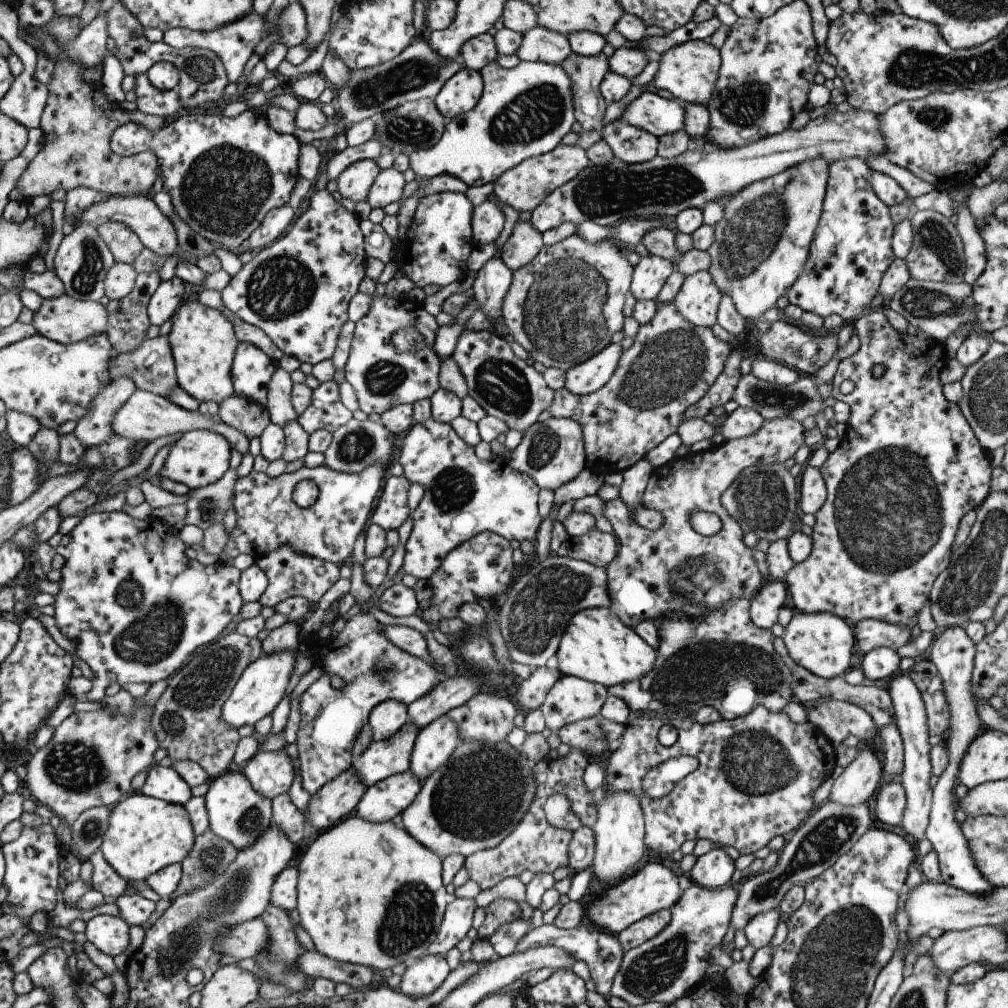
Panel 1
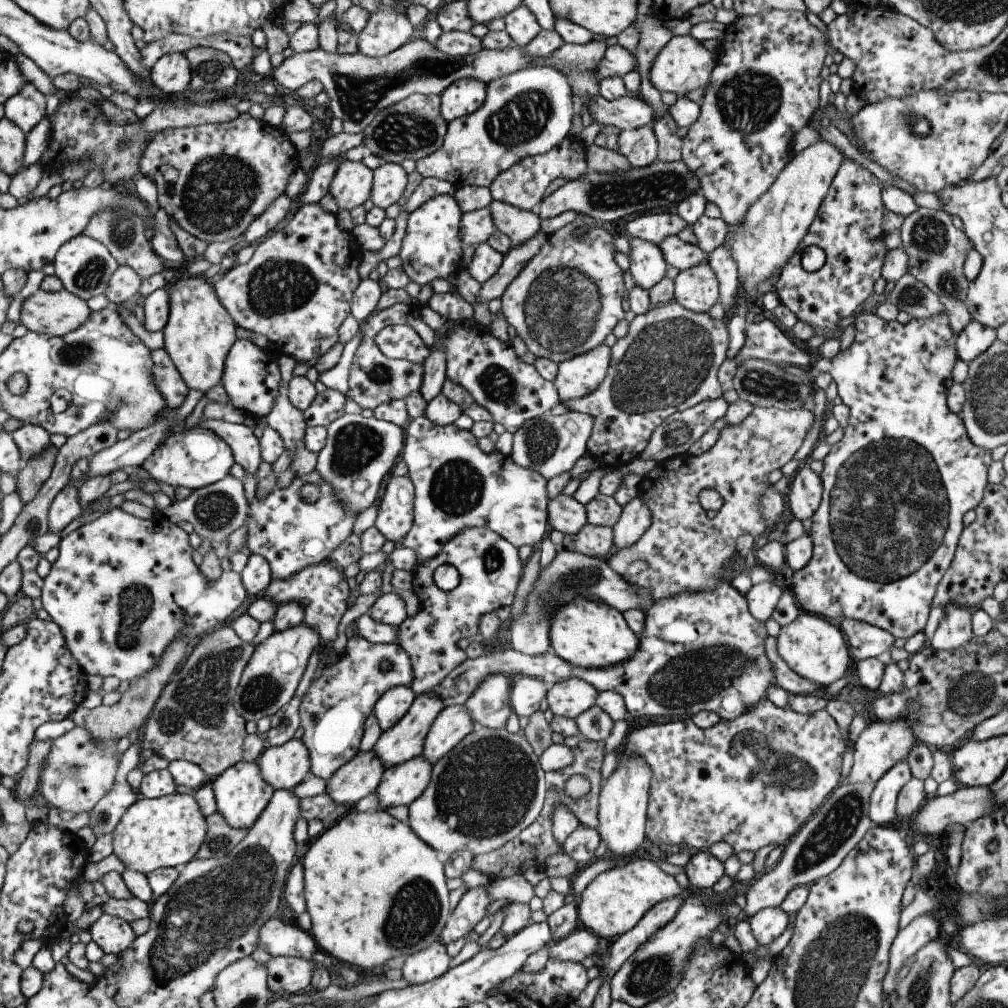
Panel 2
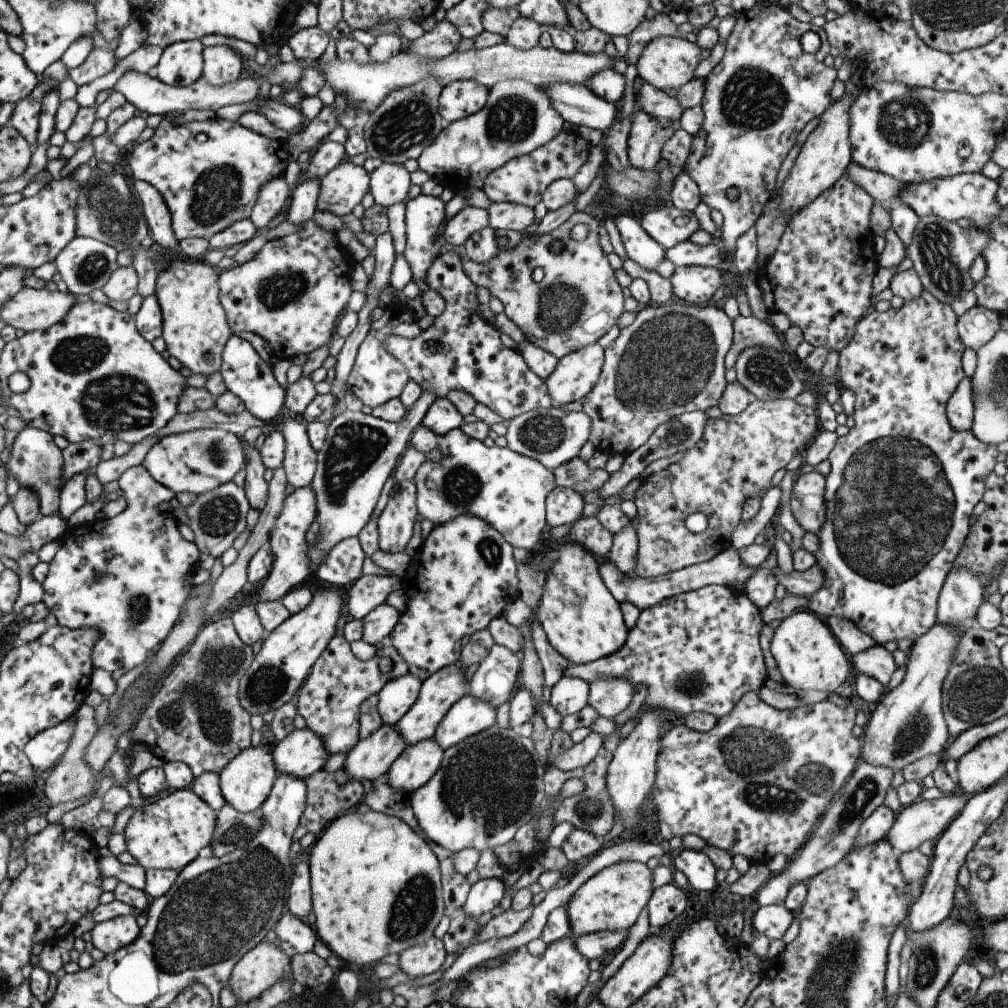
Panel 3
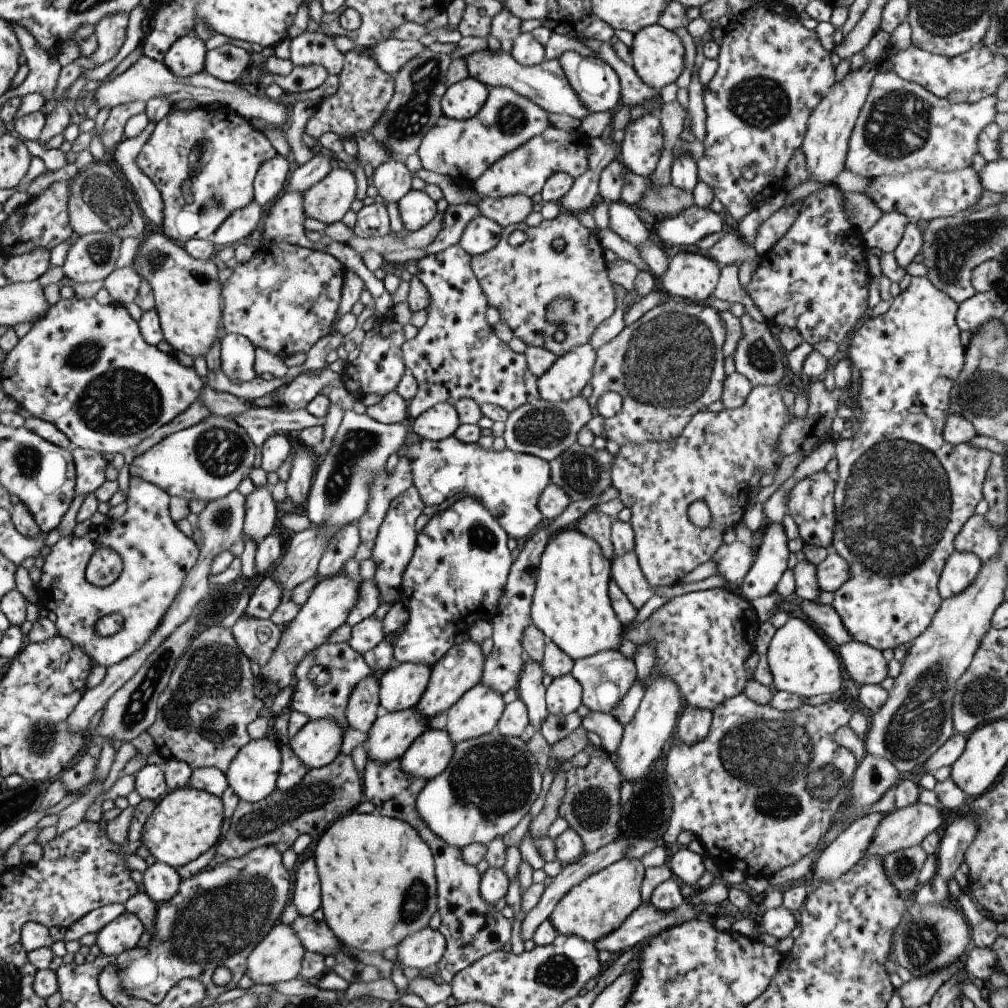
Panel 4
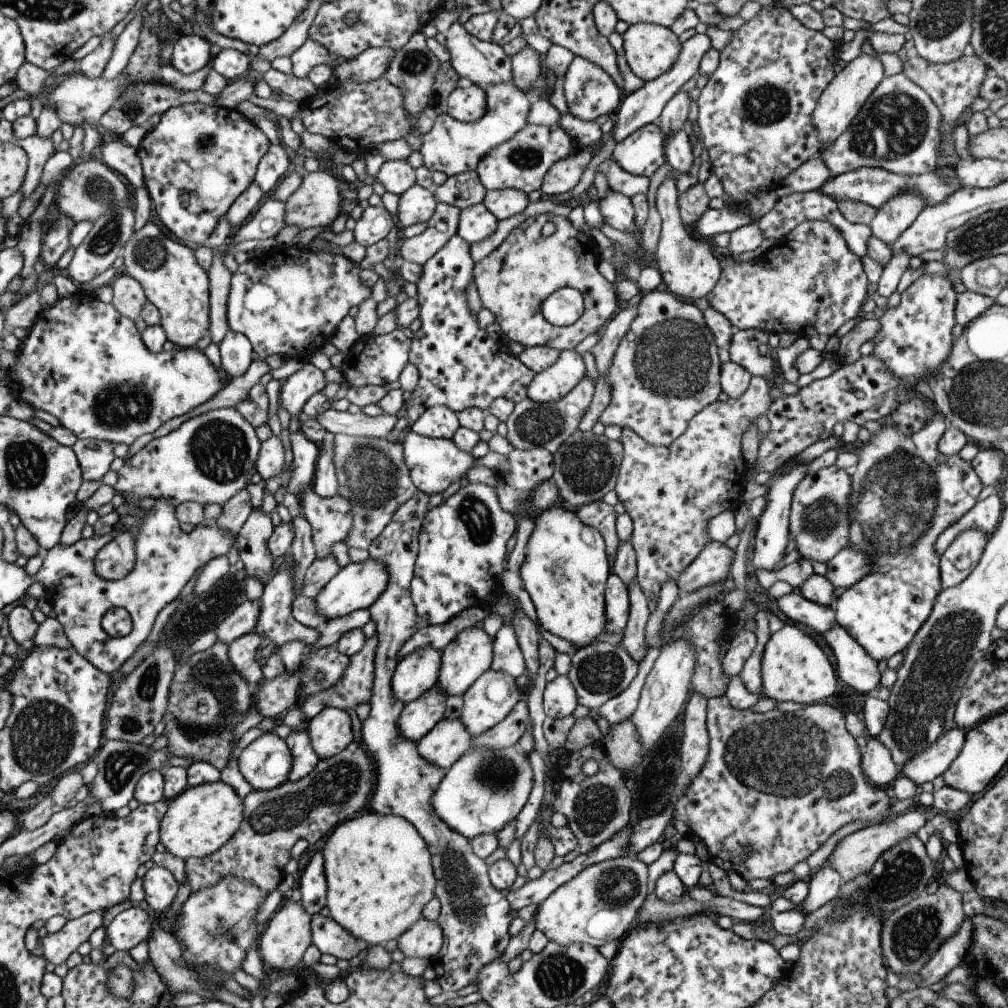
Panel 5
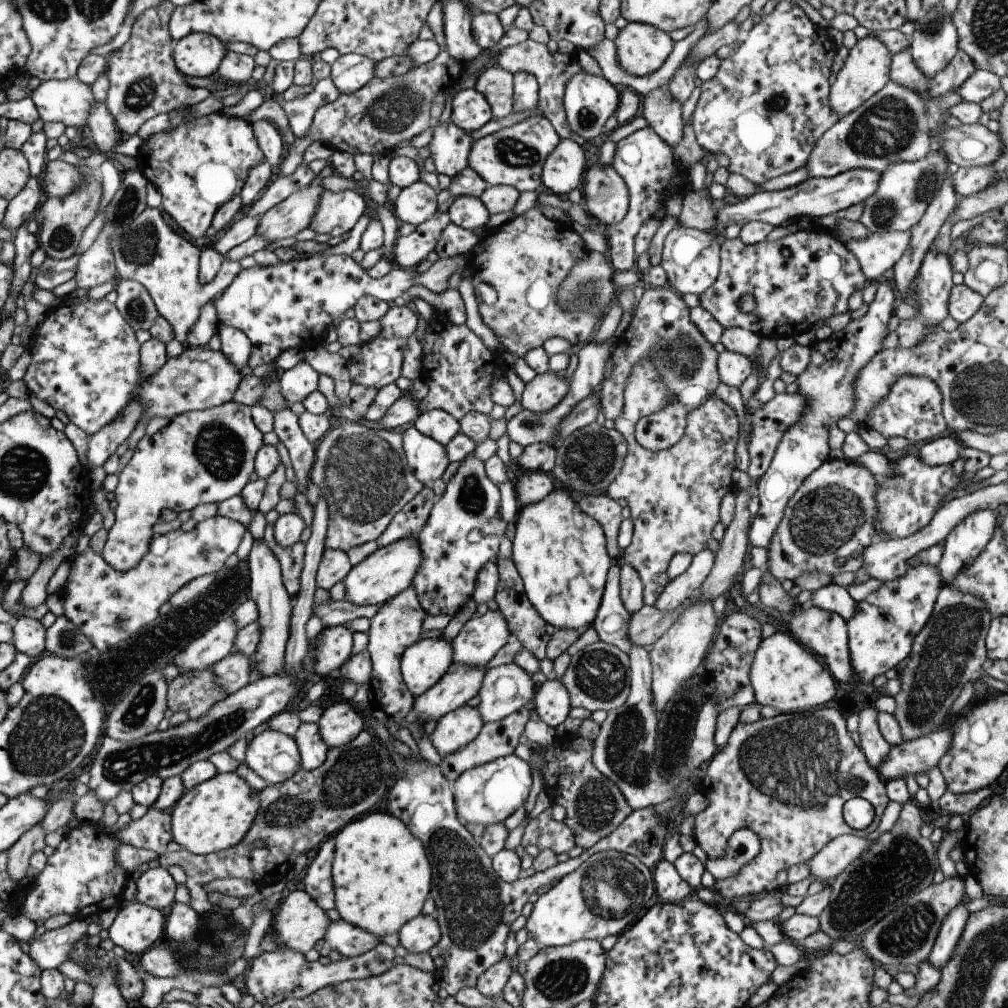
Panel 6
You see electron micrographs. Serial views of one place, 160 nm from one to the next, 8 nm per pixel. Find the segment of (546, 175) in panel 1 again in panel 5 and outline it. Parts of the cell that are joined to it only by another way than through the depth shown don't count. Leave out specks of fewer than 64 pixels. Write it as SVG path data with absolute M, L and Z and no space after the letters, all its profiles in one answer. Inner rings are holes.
M525 123L510 139L490 148L474 168L485 190L513 189L526 195L539 190L543 175L556 160L564 159L576 149L574 140L558 125ZM611 158L600 163L596 169L597 171L606 176L609 189L620 192L629 198L636 194L645 195L645 192L647 192L647 186L649 186L648 177L636 177L625 172Z

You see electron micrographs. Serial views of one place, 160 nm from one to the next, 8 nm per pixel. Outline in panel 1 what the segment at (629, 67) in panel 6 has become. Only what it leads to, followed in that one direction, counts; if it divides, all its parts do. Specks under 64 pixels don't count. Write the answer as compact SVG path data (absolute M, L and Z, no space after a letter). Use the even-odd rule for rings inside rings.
M693 39L674 47L669 47L656 59L658 68L651 84L657 90L659 88L668 90L675 100L682 103L701 105L701 102L709 100L718 77L720 65L720 52L716 48L704 42L704 40Z

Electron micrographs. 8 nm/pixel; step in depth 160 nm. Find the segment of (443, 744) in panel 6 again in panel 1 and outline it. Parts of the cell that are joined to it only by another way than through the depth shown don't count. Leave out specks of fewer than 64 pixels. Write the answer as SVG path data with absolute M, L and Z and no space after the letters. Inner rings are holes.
M409 770L389 775L366 788L354 808L355 814L372 823L390 821L412 803L421 785Z

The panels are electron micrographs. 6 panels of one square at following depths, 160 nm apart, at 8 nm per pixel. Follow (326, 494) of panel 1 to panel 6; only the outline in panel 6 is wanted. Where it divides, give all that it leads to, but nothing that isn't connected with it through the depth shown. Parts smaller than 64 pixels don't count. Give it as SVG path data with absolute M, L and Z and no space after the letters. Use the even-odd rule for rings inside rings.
M231 618L219 621L191 640L172 658L171 664L177 666L179 673L211 668L213 663L233 652L232 644L238 630Z

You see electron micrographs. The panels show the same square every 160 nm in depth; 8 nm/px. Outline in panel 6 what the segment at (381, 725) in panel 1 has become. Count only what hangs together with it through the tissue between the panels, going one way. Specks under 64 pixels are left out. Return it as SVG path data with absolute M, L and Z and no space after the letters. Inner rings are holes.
M421 637L410 644L400 658L400 675L413 698L429 690L452 663L450 640Z

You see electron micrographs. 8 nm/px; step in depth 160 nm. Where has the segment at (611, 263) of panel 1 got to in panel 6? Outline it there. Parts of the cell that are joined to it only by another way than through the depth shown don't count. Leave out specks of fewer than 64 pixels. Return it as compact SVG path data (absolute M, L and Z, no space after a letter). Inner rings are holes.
M531 207L523 214L514 216L506 223L500 224L492 233L483 238L482 251L472 254L471 284L477 298L478 313L483 324L492 330L501 343L504 350L513 356L523 358L528 350L541 347L547 338L563 338L569 344L575 345L588 342L595 333L602 316L597 317L595 309L586 305L577 306L575 312L563 311L555 302L554 294L559 283L568 275L569 269L574 267L575 262L586 252L586 246L581 237L572 232L568 224L547 219L537 207ZM479 282L489 284L496 292L494 304L487 305L477 292Z

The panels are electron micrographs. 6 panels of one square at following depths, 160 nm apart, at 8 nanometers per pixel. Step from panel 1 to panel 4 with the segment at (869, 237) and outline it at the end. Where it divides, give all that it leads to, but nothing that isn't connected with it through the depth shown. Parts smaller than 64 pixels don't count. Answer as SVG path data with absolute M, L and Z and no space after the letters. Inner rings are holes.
M835 185L824 186L820 191L802 200L801 210L789 230L761 256L749 282L742 289L761 312L768 325L795 328L803 341L811 346L820 340L831 340L840 347L846 344L853 325L868 307L868 274L865 244L862 235L855 233L843 210L841 192Z

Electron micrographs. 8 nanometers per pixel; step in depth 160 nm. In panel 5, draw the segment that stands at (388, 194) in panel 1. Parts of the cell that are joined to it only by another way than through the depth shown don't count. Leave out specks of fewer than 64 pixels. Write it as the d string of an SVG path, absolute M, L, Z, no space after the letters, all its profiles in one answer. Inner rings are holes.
M388 160L379 167L374 182L380 182L387 192L399 196L414 182L414 168L406 160Z

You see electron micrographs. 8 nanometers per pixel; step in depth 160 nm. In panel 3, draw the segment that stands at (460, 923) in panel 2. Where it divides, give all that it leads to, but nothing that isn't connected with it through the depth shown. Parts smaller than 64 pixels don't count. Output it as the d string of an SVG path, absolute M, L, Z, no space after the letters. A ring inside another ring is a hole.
M479 878L470 886L462 909L469 915L478 918L484 912L500 904L504 895L504 884L498 878Z

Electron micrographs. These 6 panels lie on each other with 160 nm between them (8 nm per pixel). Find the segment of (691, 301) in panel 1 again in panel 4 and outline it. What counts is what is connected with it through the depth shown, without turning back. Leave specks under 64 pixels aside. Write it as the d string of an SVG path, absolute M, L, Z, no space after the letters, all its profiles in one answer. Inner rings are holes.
M680 251L668 260L665 272L658 278L663 290L692 301L709 298L720 275L720 266L711 257Z

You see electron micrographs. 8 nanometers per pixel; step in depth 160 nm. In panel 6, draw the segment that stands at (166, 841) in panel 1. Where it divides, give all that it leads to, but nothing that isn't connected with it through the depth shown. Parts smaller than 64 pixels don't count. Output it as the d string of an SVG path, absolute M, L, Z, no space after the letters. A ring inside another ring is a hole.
M233 771L215 773L210 779L184 791L169 809L172 840L193 855L206 855L236 845L247 830L259 808L259 791L252 788Z

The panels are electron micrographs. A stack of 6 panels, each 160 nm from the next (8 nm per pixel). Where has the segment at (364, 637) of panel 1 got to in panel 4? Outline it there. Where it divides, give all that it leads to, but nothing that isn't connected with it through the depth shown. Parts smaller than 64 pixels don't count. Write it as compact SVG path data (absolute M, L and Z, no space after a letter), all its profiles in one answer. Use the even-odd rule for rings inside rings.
M321 643L311 652L305 653L300 661L295 665L294 690L291 693L289 707L291 710L305 714L307 720L333 719L341 728L342 732L349 726L344 715L346 705L351 690L359 680L365 676L373 675L377 680L385 671L371 671L364 658L355 652L347 643ZM311 666L324 666L329 673L327 684L315 688L307 679L307 671Z

